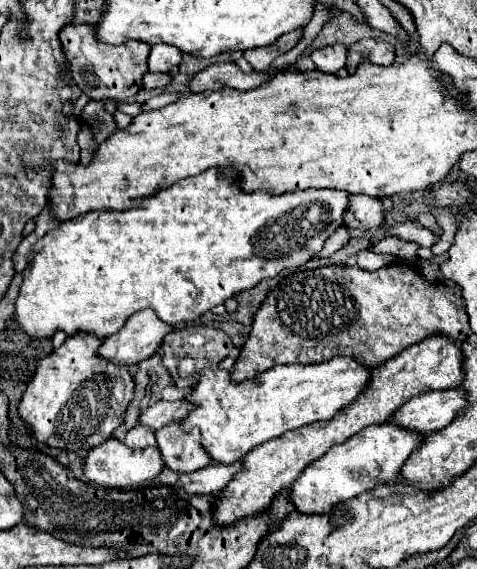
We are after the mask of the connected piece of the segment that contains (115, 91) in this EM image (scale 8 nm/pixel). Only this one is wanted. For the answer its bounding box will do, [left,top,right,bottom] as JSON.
[59,25,151,101]

